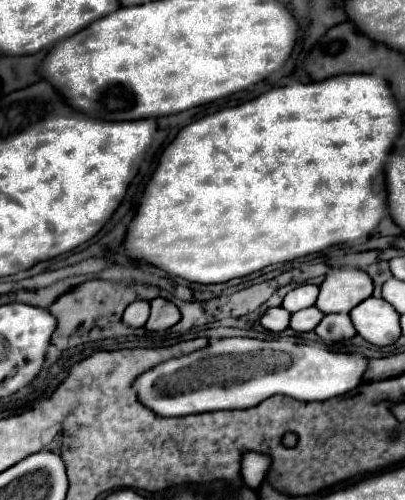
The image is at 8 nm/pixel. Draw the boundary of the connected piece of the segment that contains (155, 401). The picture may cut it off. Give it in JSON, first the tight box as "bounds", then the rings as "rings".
{"bounds":[134,338,368,418],"rings":[[[222,338],[222,340],[212,340],[206,348],[196,350],[188,356],[172,358],[168,362],[154,366],[152,370],[136,378],[134,390],[138,392],[138,398],[146,408],[166,418],[202,414],[214,410],[246,410],[274,394],[286,394],[302,402],[322,402],[354,390],[362,382],[362,376],[366,372],[366,360],[368,358],[364,358],[362,354],[330,352],[308,344],[292,344],[280,340],[266,342],[254,338]]]}

